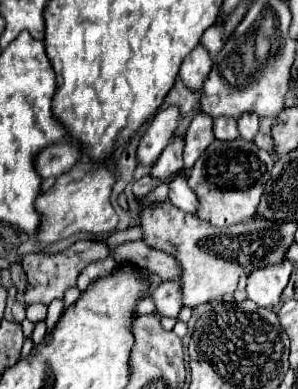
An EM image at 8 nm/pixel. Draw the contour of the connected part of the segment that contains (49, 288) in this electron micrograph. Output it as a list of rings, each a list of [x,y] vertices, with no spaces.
[[[76,241],[68,249],[56,255],[42,255],[42,253],[28,253],[22,257],[22,267],[28,277],[24,299],[26,303],[44,303],[48,305],[52,299],[62,299],[64,291],[72,285],[76,285],[78,273],[88,265],[98,259],[106,259],[108,247],[102,241]]]

